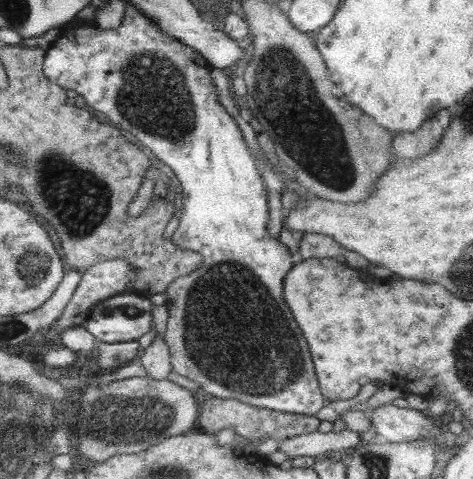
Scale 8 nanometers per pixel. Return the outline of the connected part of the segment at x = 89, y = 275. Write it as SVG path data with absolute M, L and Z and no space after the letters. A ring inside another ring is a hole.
M111 259L103 262L97 262L93 266L82 272L81 280L69 300L69 304L65 306L59 321L56 321L50 329L50 333L62 334L67 328L73 326L81 326L87 320L87 316L91 314L93 306L115 296L115 294L127 293L132 291L131 282L137 278L135 269L129 265L125 259Z

